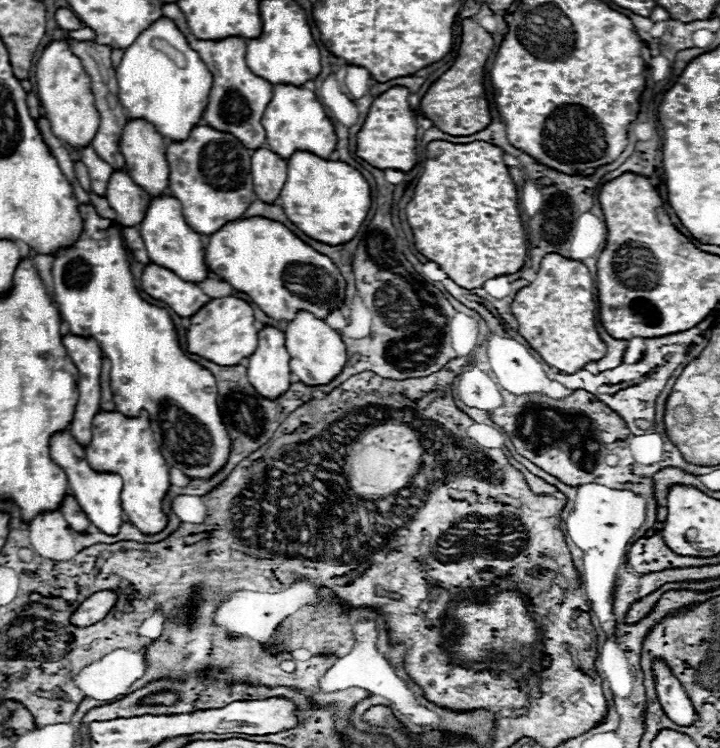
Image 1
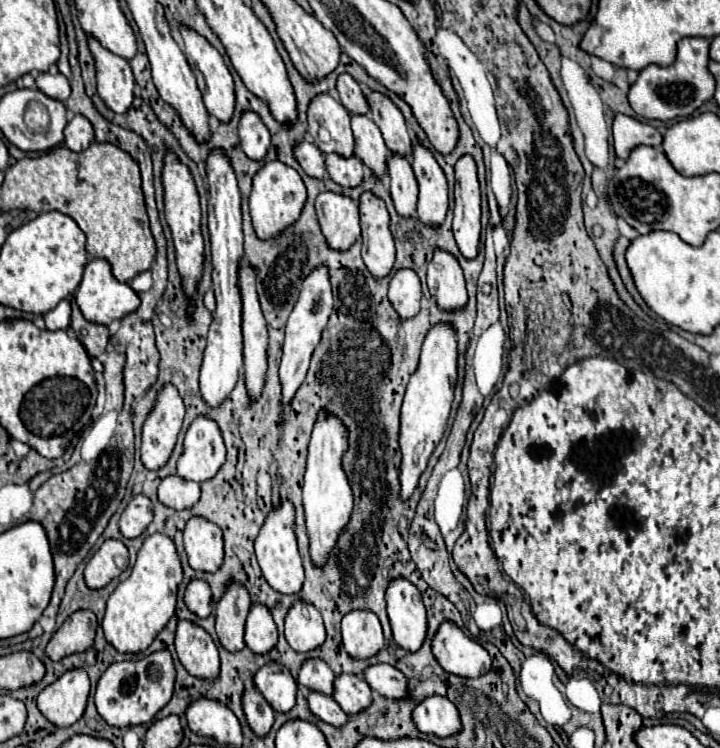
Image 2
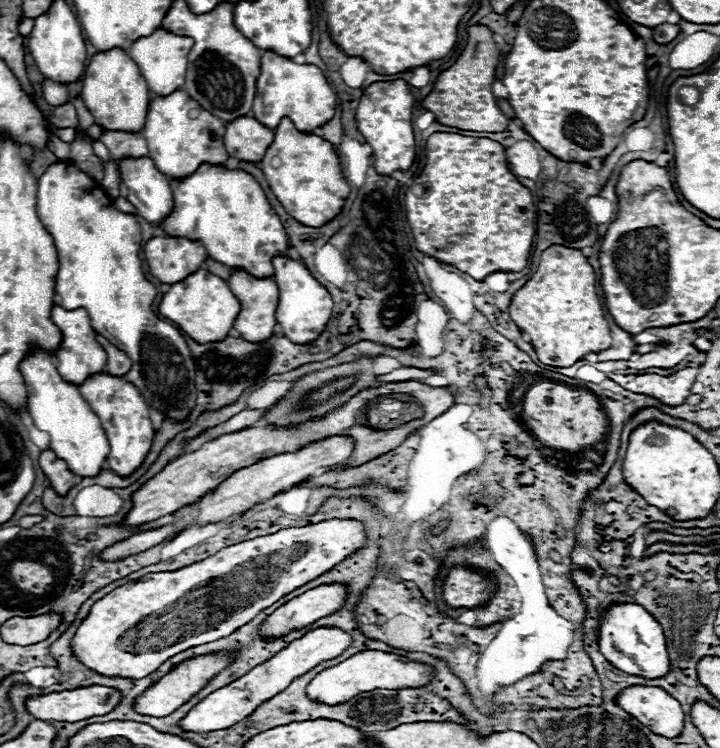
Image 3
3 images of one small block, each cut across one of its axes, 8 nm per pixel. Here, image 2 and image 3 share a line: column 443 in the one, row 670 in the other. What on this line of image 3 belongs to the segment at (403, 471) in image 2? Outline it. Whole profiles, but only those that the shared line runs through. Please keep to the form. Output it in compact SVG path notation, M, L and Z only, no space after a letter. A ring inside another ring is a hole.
M362 650L358 654L354 654L352 658L322 670L308 686L308 696L326 704L338 704L338 702L346 702L350 698L354 698L360 692L368 692L374 688L388 688L388 690L402 690L402 688L420 688L426 686L432 676L434 676L434 668L428 664L418 664L412 662L404 656L398 654L390 654L390 652L382 652L382 650Z

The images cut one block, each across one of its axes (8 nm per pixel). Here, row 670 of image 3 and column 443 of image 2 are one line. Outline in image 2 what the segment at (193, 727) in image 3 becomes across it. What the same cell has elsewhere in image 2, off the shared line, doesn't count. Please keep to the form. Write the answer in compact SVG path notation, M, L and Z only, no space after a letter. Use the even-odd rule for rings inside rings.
M436 248L428 264L428 288L436 304L444 310L458 310L466 306L466 284L458 258L454 254Z

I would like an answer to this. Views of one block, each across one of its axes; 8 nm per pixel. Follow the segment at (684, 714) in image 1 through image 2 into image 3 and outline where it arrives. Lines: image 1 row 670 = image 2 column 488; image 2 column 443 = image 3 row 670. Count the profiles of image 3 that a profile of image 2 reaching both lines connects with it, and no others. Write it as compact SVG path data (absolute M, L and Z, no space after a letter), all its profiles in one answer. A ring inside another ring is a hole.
M612 604L608 610L604 610L598 626L598 646L604 658L634 676L642 678L660 678L670 668L668 648L662 626L656 622L656 618L644 610L640 604Z

